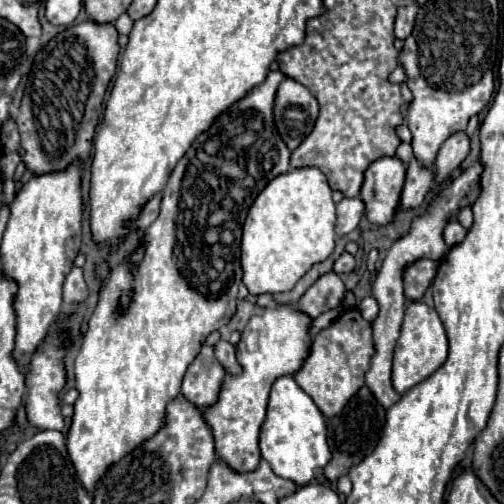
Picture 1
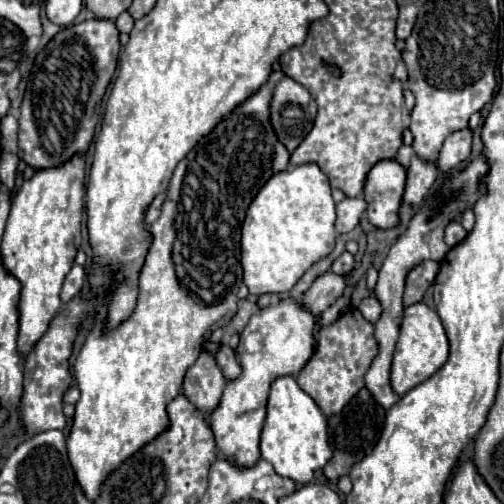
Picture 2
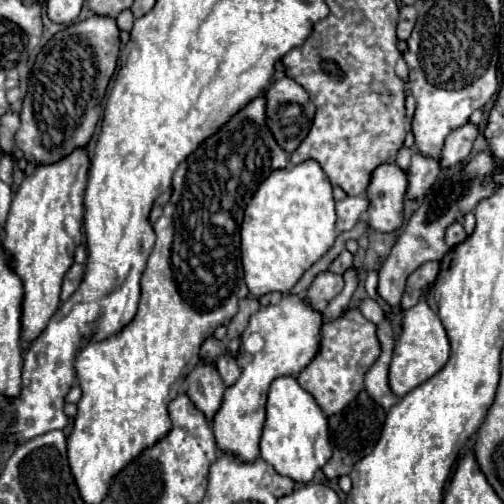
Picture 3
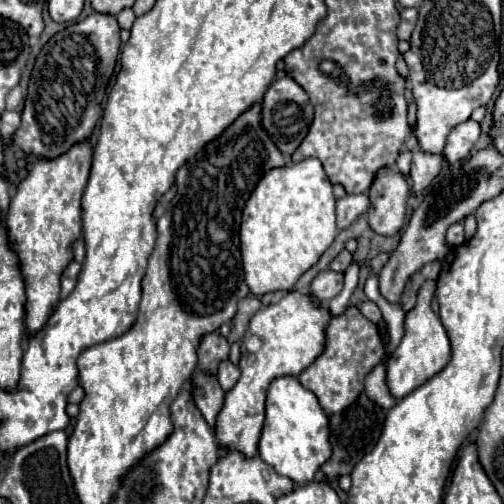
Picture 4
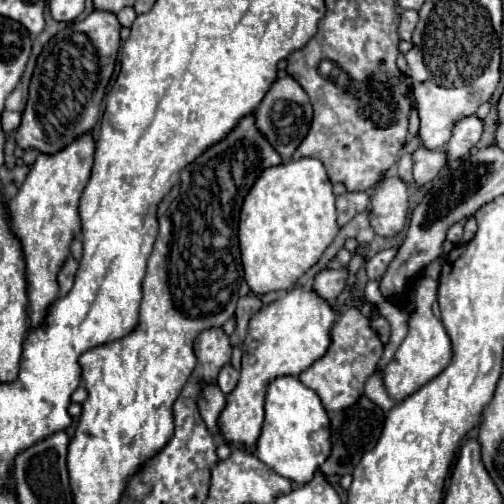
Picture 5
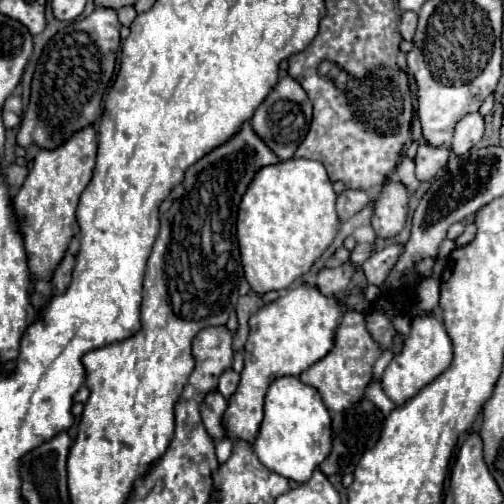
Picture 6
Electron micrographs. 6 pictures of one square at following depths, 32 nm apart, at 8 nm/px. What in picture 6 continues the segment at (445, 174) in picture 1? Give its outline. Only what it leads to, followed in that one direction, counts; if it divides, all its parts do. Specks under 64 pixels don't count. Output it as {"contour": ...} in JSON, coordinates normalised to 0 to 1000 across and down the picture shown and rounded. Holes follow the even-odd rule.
{"contour":[[[948,222],[921,230],[905,246],[901,274],[893,282],[897,306],[905,306],[905,310],[925,306],[956,274],[956,266],[960,266],[960,238],[956,238],[956,230]]]}

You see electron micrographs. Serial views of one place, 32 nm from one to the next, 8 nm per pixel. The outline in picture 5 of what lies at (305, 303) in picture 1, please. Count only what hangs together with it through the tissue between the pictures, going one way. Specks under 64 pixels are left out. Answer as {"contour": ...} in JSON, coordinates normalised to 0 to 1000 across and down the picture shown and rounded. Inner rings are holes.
{"contour":[[[639,536],[627,552],[623,552],[623,567],[619,575],[643,591],[647,599],[659,599],[687,567],[687,548],[690,540],[679,536]]]}

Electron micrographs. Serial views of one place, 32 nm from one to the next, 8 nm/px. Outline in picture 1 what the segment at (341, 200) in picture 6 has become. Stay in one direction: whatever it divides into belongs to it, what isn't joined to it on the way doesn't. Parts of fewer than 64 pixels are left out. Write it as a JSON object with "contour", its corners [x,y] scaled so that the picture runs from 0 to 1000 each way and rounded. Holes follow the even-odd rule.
{"contour":[[[683,393],[667,405],[667,468],[687,468],[710,452],[714,429],[722,425],[722,401],[714,393]]]}

